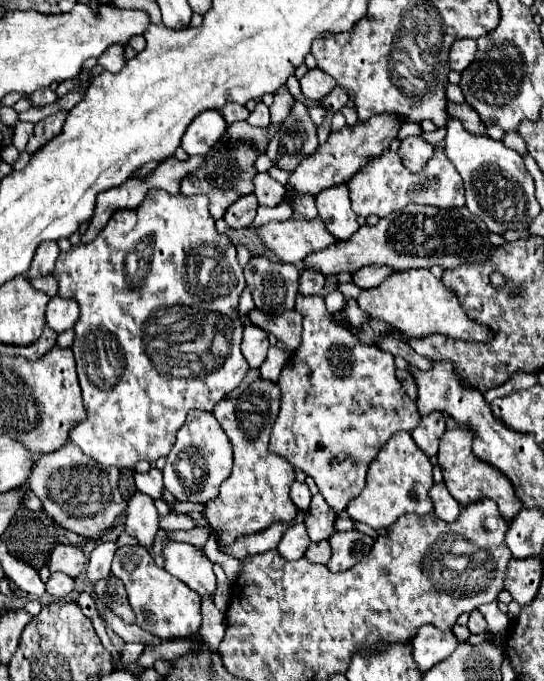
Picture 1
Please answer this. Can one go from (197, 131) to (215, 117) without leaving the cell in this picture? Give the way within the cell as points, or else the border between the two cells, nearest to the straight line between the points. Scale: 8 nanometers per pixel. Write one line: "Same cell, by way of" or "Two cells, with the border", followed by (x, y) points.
Same cell, by way of (207, 128)

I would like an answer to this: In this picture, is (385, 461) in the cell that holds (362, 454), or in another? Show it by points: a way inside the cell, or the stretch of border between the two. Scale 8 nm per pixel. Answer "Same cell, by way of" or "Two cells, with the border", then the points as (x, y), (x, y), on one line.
Two cells, with the border (365, 484), (366, 474), (371, 461), (377, 456), (379, 449), (382, 449), (383, 443), (386, 443), (388, 438), (395, 436)

